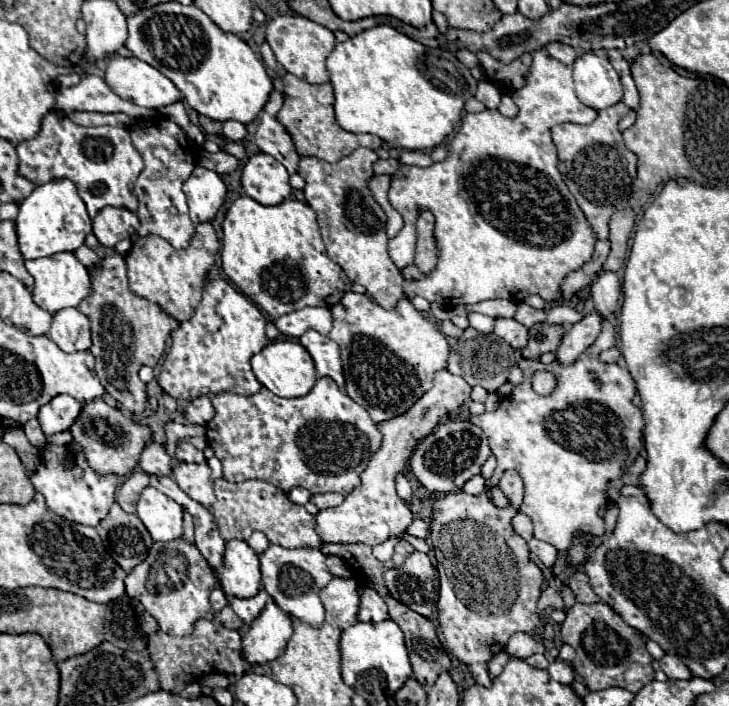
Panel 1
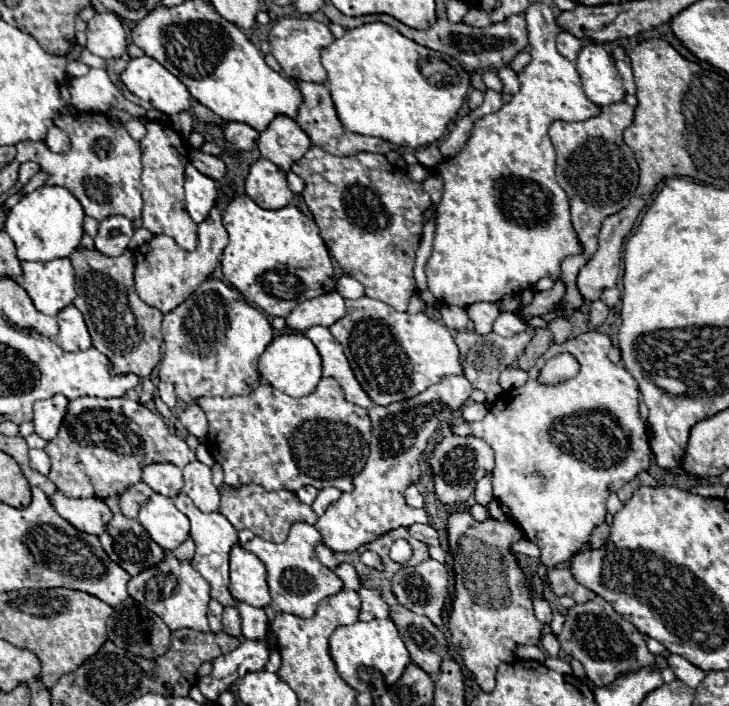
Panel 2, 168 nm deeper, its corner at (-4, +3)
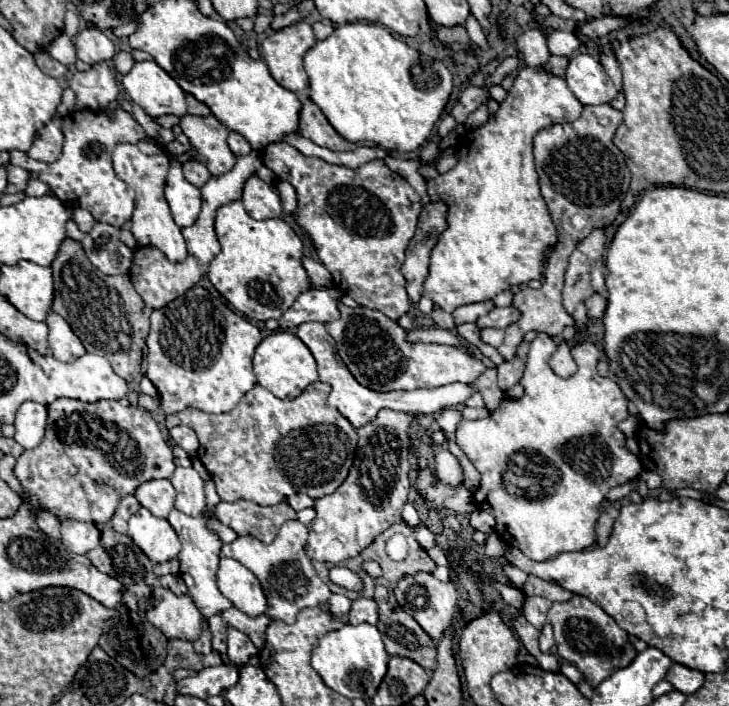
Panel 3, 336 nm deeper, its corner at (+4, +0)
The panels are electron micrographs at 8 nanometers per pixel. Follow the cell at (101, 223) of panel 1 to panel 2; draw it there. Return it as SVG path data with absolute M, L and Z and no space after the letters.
M109 216L99 224L95 248L105 256L121 256L133 234L133 222L125 216Z

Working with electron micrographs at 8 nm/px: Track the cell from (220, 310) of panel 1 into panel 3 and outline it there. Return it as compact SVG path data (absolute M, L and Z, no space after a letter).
M193 287L185 295L177 297L169 305L155 309L151 313L151 331L147 337L147 371L145 375L151 379L155 389L159 391L161 409L165 415L179 413L187 407L195 407L205 413L225 413L231 411L239 399L255 387L255 373L253 373L253 353L255 347L261 343L259 329L247 321L245 317L231 311L221 299L213 297L203 287Z

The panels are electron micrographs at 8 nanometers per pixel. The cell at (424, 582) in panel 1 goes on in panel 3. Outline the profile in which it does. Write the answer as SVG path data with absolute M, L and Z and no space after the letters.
M417 573L417 575L403 577L395 587L395 597L397 597L397 603L401 605L401 609L405 613L409 613L433 641L441 639L443 631L451 625L451 619L455 617L455 611L457 611L455 583L453 581L441 583L431 573Z

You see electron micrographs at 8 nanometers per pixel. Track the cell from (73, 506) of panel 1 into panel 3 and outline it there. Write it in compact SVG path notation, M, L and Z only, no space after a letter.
M63 521L61 535L63 535L63 539L61 539L63 545L77 555L85 555L87 551L95 549L99 545L99 539L101 539L97 525L75 523L75 521Z

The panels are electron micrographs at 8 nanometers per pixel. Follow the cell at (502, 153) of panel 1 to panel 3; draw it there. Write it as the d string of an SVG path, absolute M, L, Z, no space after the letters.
M533 27L525 31L521 37L517 37L517 45L523 53L523 67L517 71L507 99L499 105L499 111L483 127L465 133L465 139L457 149L457 165L445 175L427 181L429 197L433 201L443 199L449 205L449 227L431 251L431 265L423 285L423 297L429 297L433 303L449 313L467 303L493 299L497 293L509 289L511 285L541 279L543 253L553 247L557 239L555 225L551 223L551 213L547 211L547 205L539 193L539 175L533 161L533 137L537 131L555 123L575 121L581 115L583 105L575 99L563 77L553 77L539 71L539 65L547 63L547 59L551 57L541 29Z

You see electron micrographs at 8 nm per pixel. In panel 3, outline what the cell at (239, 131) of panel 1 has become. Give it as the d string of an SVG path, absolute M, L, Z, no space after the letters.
M231 133L227 143L229 143L231 151L233 151L237 157L241 157L241 155L249 155L249 153L251 153L251 145L249 145L247 139L245 139L243 135L239 135L239 133Z

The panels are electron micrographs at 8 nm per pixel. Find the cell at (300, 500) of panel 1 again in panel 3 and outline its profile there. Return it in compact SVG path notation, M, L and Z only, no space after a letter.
M303 493L291 495L291 497L287 499L287 503L289 503L295 511L301 511L301 509L305 509L305 507L313 507L313 505L315 505L315 501L313 501L309 495L303 495Z

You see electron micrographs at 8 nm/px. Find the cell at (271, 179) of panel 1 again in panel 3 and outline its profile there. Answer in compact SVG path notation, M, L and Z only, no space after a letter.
M257 175L249 177L243 187L243 205L253 219L271 219L281 217L283 213L279 191L273 185L263 183Z

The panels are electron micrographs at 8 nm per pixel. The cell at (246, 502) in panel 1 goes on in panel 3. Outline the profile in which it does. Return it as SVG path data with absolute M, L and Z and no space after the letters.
M221 501L215 507L215 517L231 527L237 535L253 535L261 543L271 543L281 525L289 519L297 519L297 513L291 511L287 503L279 503L273 507L261 507L251 501Z

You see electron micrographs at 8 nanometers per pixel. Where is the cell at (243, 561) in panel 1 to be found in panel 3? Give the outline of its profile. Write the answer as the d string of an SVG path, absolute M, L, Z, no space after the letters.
M221 559L217 571L217 585L219 591L245 615L257 617L267 611L267 601L259 579L255 579L255 575L235 559Z

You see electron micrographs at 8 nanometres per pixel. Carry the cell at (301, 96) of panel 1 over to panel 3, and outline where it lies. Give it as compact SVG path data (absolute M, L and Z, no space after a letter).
M307 99L303 103L301 121L299 121L299 133L303 137L311 139L313 143L317 143L321 147L327 147L331 151L353 151L357 147L357 143L351 143L351 141L343 139L331 127L331 123L325 119L321 109L311 99Z

